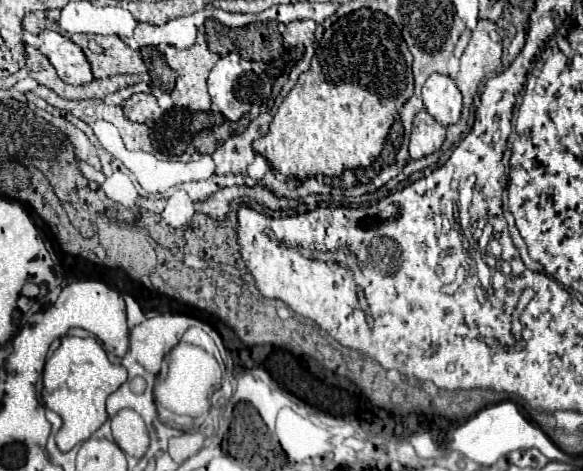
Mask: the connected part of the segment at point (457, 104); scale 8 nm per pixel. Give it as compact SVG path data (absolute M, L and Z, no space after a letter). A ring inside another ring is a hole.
M432 74L422 88L422 100L426 112L442 126L450 126L460 120L462 94L450 76Z

